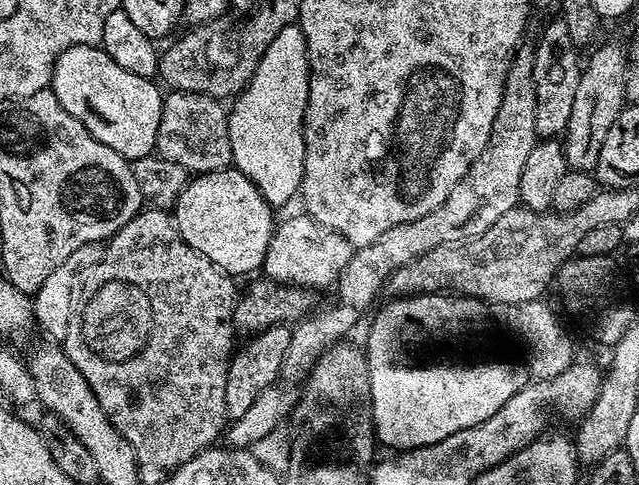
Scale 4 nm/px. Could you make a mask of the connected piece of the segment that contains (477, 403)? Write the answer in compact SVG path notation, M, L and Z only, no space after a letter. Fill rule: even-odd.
M421 293L414 297L400 297L388 300L388 305L371 321L371 330L367 333L367 365L371 368L371 414L375 420L375 435L380 446L388 445L391 451L419 449L422 445L432 445L457 431L465 431L465 427L477 427L477 423L485 423L491 415L497 415L517 391L528 384L529 374L522 364L506 361L503 357L495 357L490 349L491 325L487 322L488 306L482 301L474 301L472 297L460 297L446 293Z

